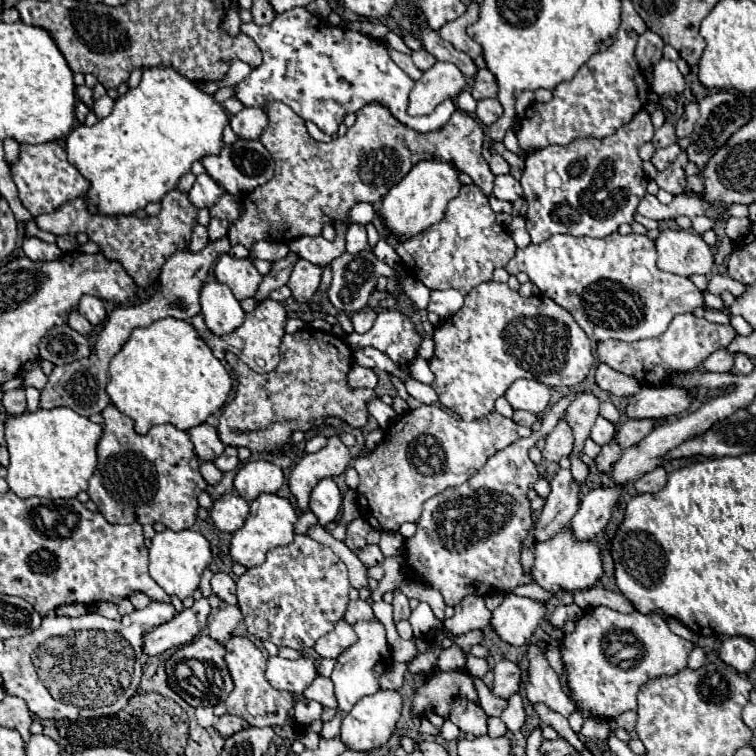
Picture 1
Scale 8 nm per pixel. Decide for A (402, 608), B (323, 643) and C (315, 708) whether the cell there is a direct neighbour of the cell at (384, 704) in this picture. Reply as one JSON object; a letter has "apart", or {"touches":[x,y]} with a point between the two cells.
{"A":"apart","B":"apart","C":"apart"}

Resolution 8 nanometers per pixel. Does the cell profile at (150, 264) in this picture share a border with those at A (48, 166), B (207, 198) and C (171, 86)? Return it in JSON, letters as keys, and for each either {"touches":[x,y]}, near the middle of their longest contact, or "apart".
{"A":{"touches":[60,206]},"B":{"touches":[191,201]},"C":{"touches":[103,213]}}

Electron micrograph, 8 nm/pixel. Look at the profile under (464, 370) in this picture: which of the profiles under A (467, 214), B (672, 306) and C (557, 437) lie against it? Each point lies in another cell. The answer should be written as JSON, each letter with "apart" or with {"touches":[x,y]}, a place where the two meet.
{"A":{"touches":[476,286]},"B":{"touches":[570,313]},"C":"apart"}

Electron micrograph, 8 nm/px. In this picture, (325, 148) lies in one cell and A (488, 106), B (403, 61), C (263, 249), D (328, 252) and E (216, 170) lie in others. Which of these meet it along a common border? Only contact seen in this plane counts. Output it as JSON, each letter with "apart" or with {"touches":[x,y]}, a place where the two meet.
{"A":{"touches":[480,122]},"B":"apart","C":{"touches":[268,240]},"D":{"touches":[304,235]},"E":{"touches":[273,169]}}

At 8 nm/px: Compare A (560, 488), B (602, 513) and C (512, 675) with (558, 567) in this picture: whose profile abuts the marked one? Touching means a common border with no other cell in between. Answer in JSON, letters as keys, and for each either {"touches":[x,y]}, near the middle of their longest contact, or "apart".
{"A":{"touches":[551,535]},"B":{"touches":[576,538]},"C":"apart"}

